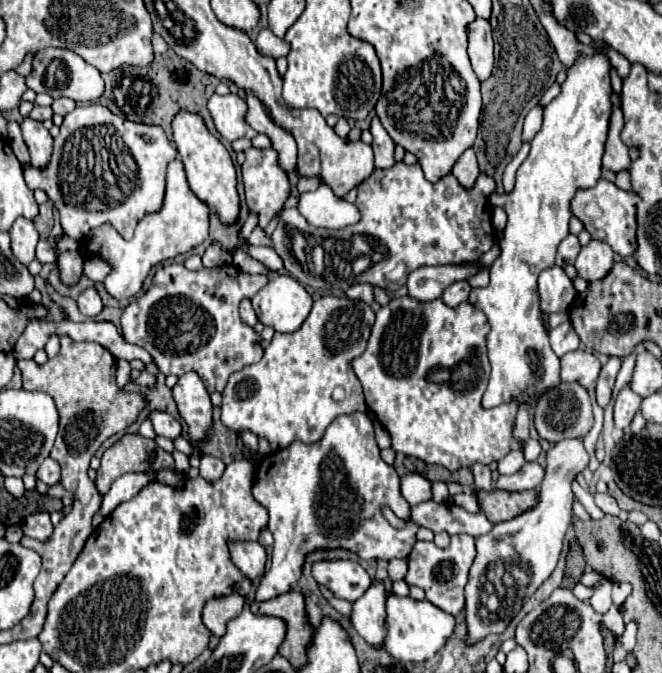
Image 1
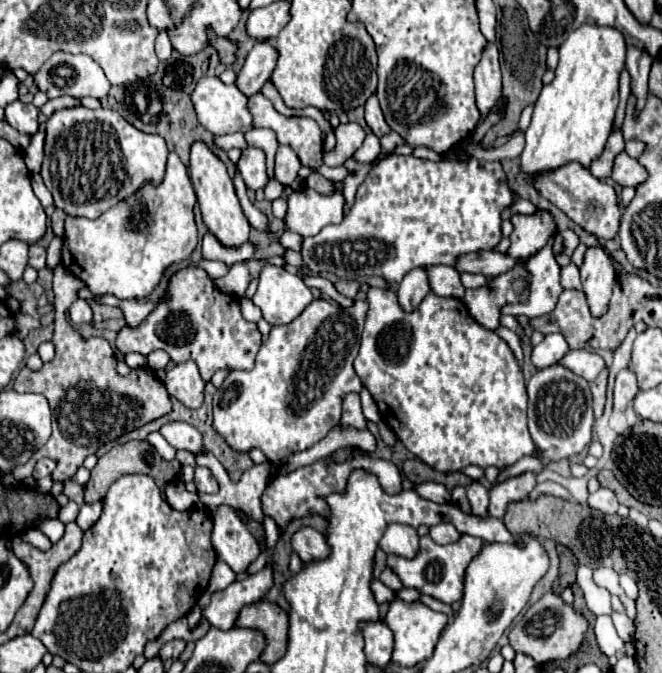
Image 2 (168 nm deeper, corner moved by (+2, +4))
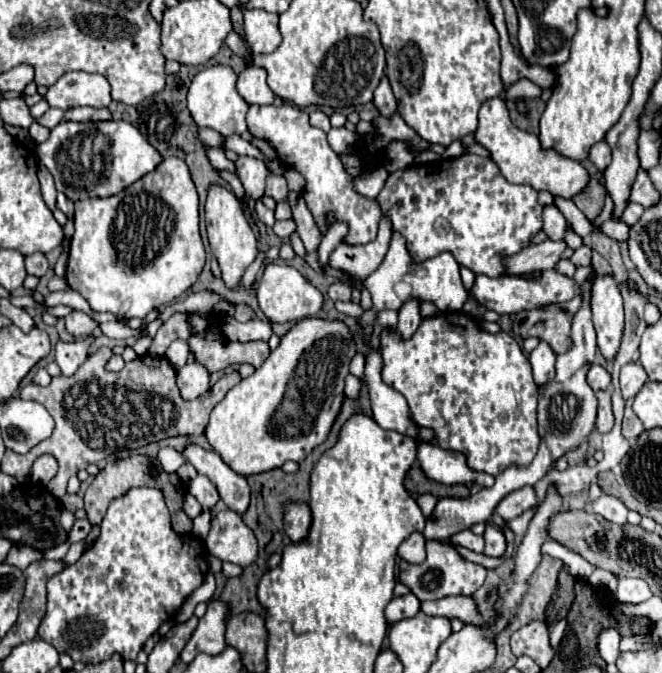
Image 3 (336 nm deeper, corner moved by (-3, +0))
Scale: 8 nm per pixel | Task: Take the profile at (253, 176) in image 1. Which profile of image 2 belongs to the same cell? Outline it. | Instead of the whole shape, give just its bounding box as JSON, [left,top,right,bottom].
[238,147,270,189]

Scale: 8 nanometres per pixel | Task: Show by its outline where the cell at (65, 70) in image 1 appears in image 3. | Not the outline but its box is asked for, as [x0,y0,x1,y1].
[45,71,111,111]

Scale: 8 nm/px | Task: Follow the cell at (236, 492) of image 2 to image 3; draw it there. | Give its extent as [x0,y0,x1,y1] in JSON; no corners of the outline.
[193,511,211,537]

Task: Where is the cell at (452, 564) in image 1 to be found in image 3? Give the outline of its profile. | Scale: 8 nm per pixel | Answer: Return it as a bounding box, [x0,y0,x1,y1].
[399,541,487,601]

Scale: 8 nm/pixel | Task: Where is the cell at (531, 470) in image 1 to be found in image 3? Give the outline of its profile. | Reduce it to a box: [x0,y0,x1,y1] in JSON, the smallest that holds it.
[497,487,537,519]

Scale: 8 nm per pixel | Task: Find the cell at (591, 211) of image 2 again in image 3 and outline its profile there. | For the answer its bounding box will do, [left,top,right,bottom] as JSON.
[475,97,589,199]

